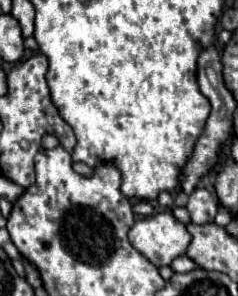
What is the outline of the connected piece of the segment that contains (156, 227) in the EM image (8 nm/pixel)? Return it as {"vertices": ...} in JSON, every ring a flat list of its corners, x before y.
{"vertices":[[164,211,138,219,132,225,128,239,152,265,162,267,186,253,192,235,186,231,184,223]]}

